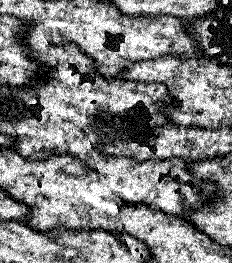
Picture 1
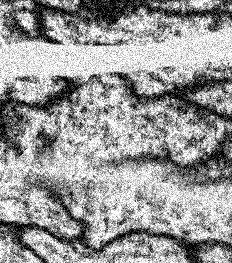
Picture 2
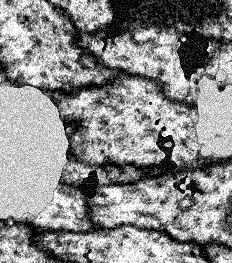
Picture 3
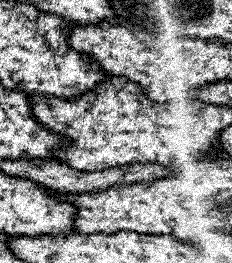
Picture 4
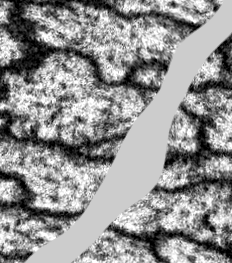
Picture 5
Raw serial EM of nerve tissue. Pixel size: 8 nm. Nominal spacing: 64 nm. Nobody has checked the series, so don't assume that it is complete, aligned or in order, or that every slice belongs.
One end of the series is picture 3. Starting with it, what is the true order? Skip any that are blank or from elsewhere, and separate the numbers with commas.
3, 4, 2, 5, 1

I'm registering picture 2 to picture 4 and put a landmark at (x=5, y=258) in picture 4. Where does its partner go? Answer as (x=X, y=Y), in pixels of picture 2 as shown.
(x=27, y=249)

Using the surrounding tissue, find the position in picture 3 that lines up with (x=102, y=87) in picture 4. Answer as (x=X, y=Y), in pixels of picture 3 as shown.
(x=98, y=82)

